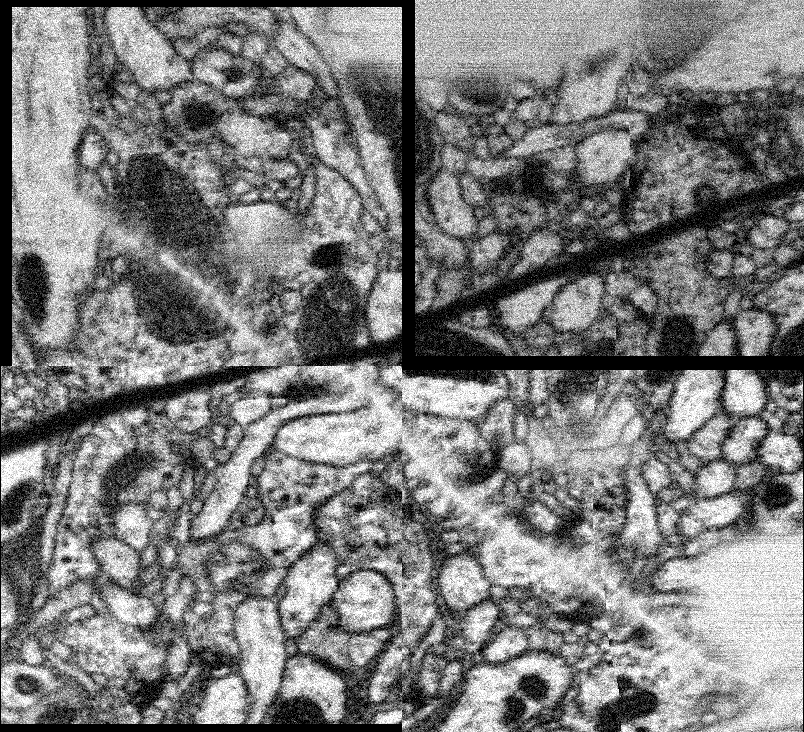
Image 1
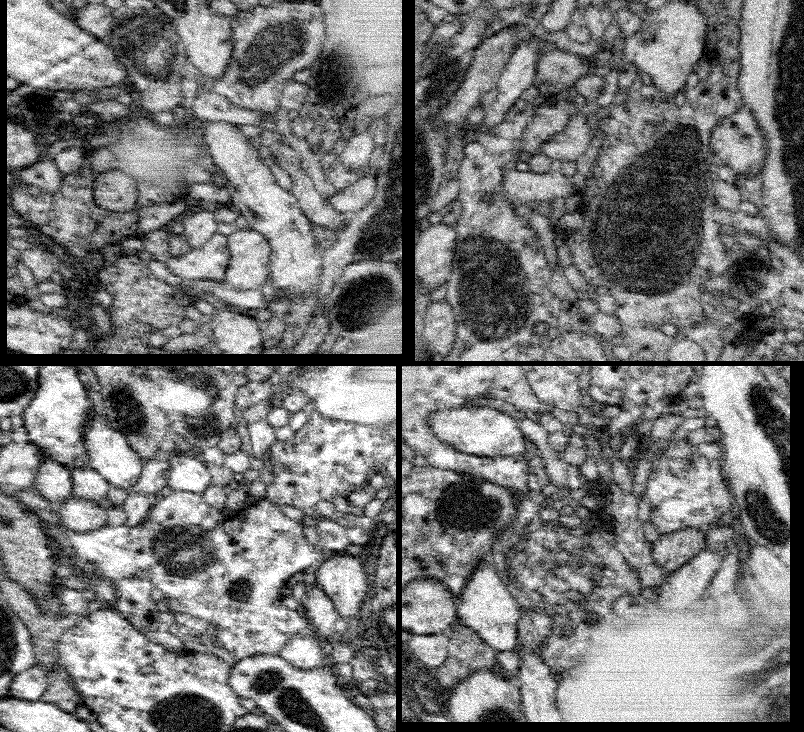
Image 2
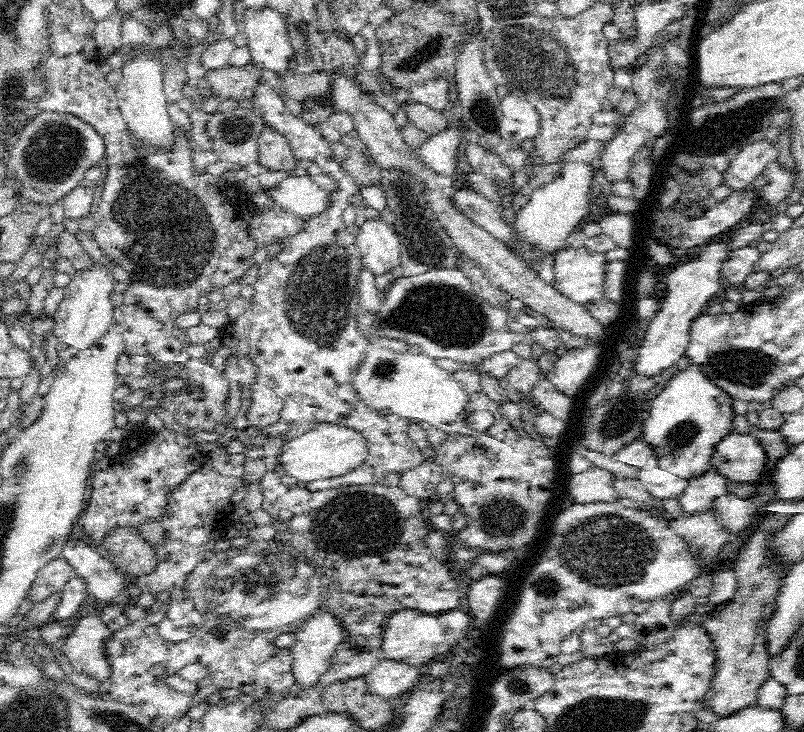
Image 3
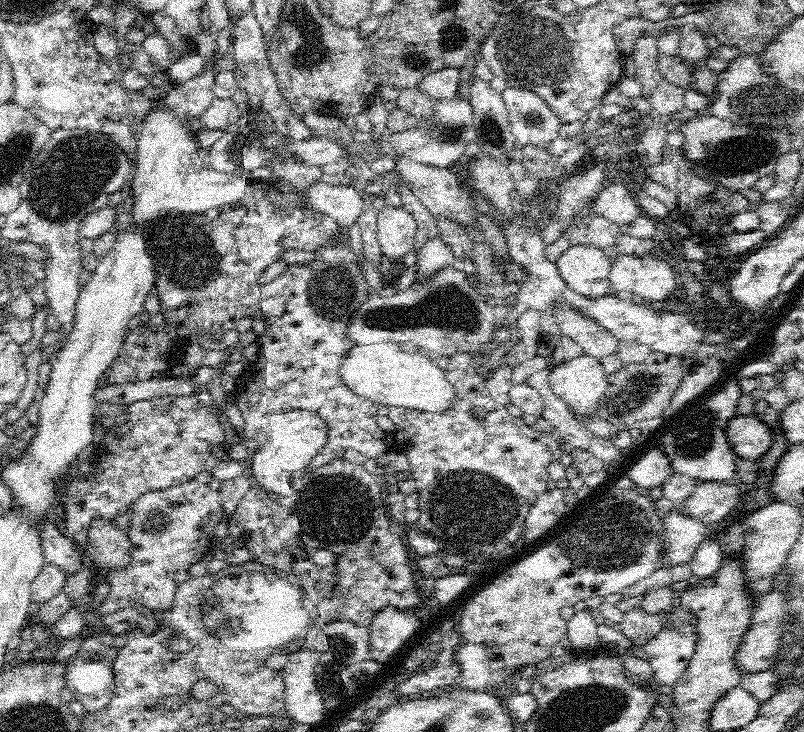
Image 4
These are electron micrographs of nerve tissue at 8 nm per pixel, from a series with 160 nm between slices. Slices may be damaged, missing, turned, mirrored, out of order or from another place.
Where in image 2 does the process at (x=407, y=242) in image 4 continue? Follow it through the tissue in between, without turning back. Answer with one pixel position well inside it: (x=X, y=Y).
(x=432, y=257)

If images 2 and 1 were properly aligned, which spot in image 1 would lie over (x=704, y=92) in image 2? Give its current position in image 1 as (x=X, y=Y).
(x=120, y=117)

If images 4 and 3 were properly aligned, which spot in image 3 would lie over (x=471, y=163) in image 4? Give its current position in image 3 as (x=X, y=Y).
(x=468, y=172)

